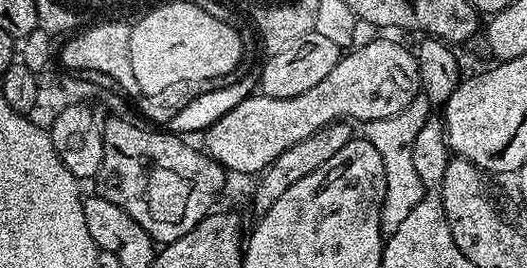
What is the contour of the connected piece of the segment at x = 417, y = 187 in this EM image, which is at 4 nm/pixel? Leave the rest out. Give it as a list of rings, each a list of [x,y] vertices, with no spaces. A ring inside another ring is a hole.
[[[419,94],[406,108],[399,110],[399,114],[391,114],[391,118],[373,119],[364,123],[364,139],[369,140],[371,146],[375,146],[375,150],[379,150],[379,155],[383,158],[383,174],[387,174],[387,190],[381,207],[382,237],[395,234],[395,230],[399,230],[399,222],[406,220],[407,214],[411,214],[411,209],[419,206],[419,202],[427,194],[422,179],[414,169],[414,160],[411,156],[415,136],[430,115],[428,98],[424,94]]]

